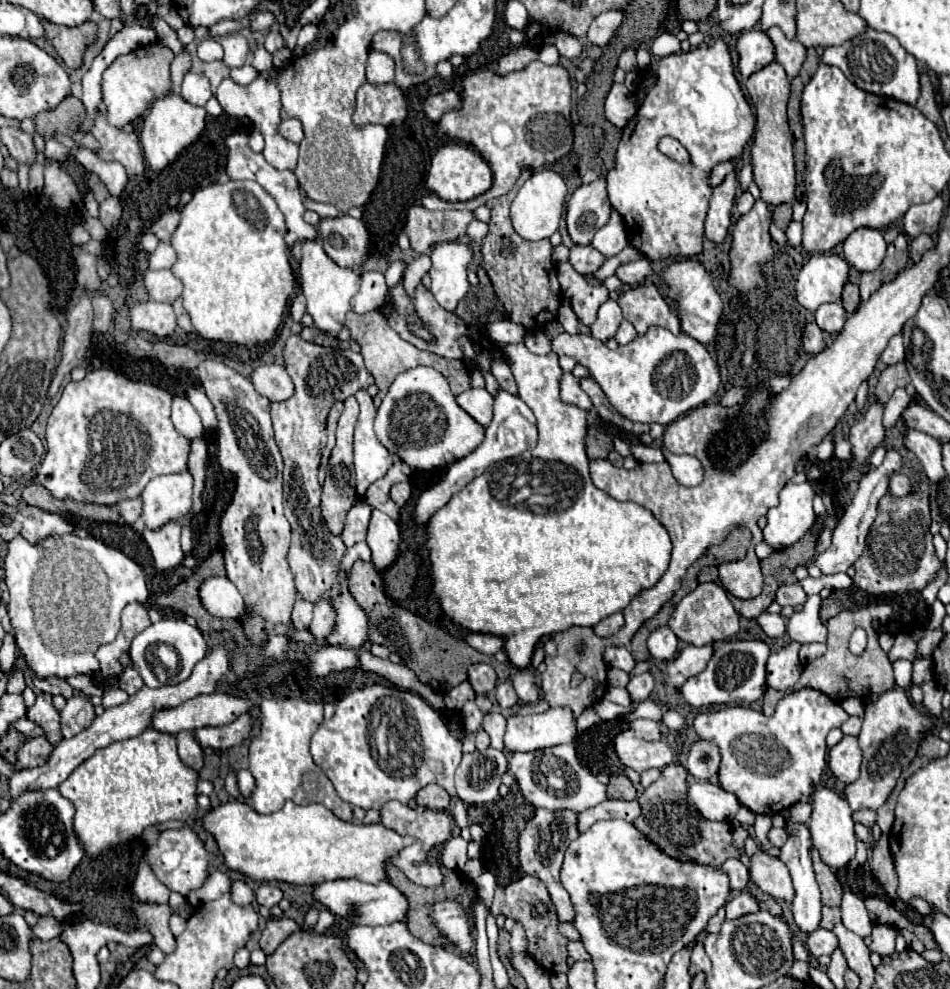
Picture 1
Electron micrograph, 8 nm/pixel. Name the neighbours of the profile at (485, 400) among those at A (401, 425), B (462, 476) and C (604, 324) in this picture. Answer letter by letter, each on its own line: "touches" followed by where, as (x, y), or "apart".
A: touches (468, 413)
B: touches (492, 414)
C: apart

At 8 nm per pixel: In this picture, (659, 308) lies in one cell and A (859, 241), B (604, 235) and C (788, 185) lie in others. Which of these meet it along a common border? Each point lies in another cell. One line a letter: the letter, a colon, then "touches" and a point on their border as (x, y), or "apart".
A: apart
B: apart
C: apart

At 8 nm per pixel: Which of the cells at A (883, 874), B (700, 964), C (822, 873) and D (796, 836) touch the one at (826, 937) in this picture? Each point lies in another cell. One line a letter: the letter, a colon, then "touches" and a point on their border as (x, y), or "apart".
A: apart
B: apart
C: apart
D: touches (813, 932)

